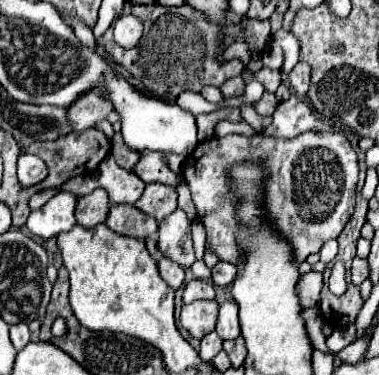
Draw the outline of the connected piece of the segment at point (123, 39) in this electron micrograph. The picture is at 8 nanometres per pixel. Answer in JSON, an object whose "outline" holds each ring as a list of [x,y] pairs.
{"outline":[[[120,16],[114,22],[114,40],[124,48],[134,48],[142,36],[142,22],[134,16]]]}

